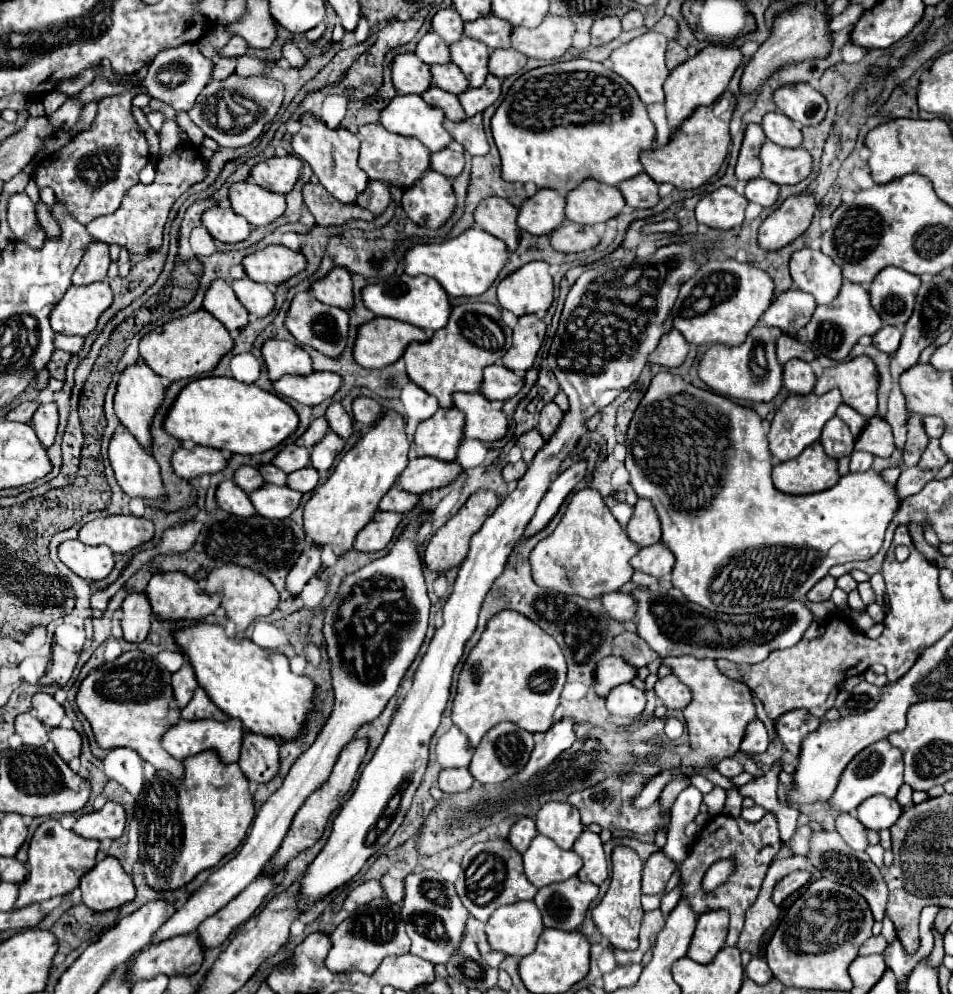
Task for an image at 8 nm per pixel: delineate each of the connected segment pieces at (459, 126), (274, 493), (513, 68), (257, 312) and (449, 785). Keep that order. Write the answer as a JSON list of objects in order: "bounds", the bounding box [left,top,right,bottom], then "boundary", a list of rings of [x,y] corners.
[{"bounds":[443,115,489,155],"boundary":[[[481,115],[467,117],[459,123],[453,123],[449,119],[443,121],[443,127],[449,131],[449,135],[463,145],[463,149],[471,155],[487,155],[489,153],[489,143],[483,131]]]},{"bounds":[249,483,301,519],"boundary":[[[265,483],[263,487],[251,491],[249,499],[251,499],[255,511],[261,517],[285,519],[285,517],[289,517],[293,513],[293,509],[299,507],[301,493],[293,491],[289,487],[279,487],[279,485]]]},{"bounds":[489,49,527,79],"boundary":[[[495,49],[489,55],[489,73],[505,79],[513,73],[517,73],[525,65],[527,57],[513,49]]]},{"bounds":[231,277,275,317],"boundary":[[[243,277],[243,279],[231,281],[231,287],[237,299],[241,301],[241,305],[251,313],[251,317],[265,317],[267,313],[271,313],[275,305],[275,297],[267,285],[261,285]]]},{"bounds":[439,767,475,793],"boundary":[[[459,767],[459,769],[443,769],[439,773],[439,789],[443,793],[461,793],[471,787],[475,779],[471,777],[469,769]]]}]

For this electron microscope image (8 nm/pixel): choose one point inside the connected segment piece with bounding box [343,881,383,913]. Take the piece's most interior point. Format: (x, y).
(367, 891)

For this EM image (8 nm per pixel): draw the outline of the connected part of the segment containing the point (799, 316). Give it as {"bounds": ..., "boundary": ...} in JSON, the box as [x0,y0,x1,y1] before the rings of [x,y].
{"bounds":[763,289,817,333],"boundary":[[[787,289],[773,299],[773,307],[763,313],[763,323],[767,327],[777,327],[785,333],[797,333],[805,323],[809,323],[817,303],[815,299],[799,289]]]}

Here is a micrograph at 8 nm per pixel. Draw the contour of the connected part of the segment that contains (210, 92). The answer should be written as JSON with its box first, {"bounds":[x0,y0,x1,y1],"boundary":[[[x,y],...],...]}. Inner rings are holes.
{"bounds":[189,73,283,147],"boundary":[[[233,73],[223,81],[209,81],[189,111],[189,117],[197,127],[203,129],[207,137],[215,139],[221,147],[243,147],[261,135],[265,123],[277,115],[281,101],[283,85],[279,81],[271,77],[239,77]],[[251,103],[259,107],[251,107]]]}

